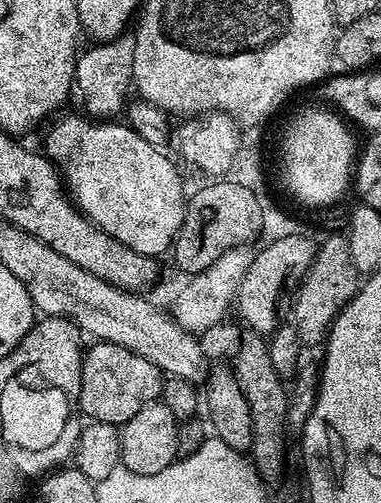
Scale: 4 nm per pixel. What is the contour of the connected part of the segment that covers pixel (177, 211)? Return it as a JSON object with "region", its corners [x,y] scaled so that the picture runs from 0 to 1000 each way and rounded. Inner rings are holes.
{"region":[[[189,225],[163,235],[118,268],[113,302],[129,320],[163,338],[163,360],[186,398],[255,455],[373,507],[417,513],[420,503],[454,493],[462,463],[483,439],[488,382],[459,324],[428,304],[428,294],[373,276],[373,268],[362,268],[344,249],[302,249],[307,243],[294,237],[252,239],[231,229],[218,231]]]}

